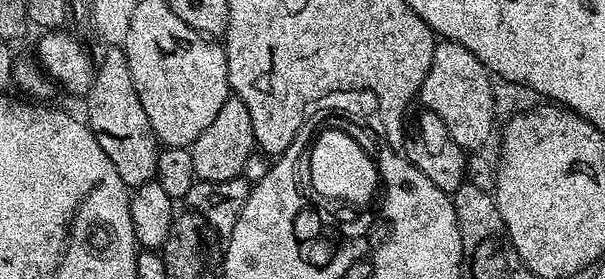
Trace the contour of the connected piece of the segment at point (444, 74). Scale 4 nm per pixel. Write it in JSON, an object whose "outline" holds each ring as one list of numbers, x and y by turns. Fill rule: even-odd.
{"outline":[[447,40,437,41,430,72,418,95,419,101,446,124,446,132,466,152,478,152,487,146,495,127,495,104,490,94,487,69,472,58,470,48]]}

